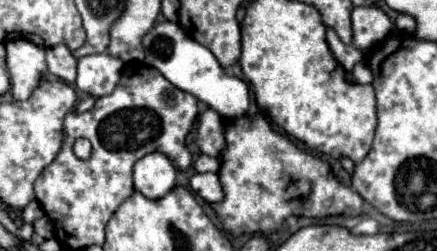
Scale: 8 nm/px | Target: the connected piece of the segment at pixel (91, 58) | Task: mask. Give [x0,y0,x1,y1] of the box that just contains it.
[76,53,124,97]

